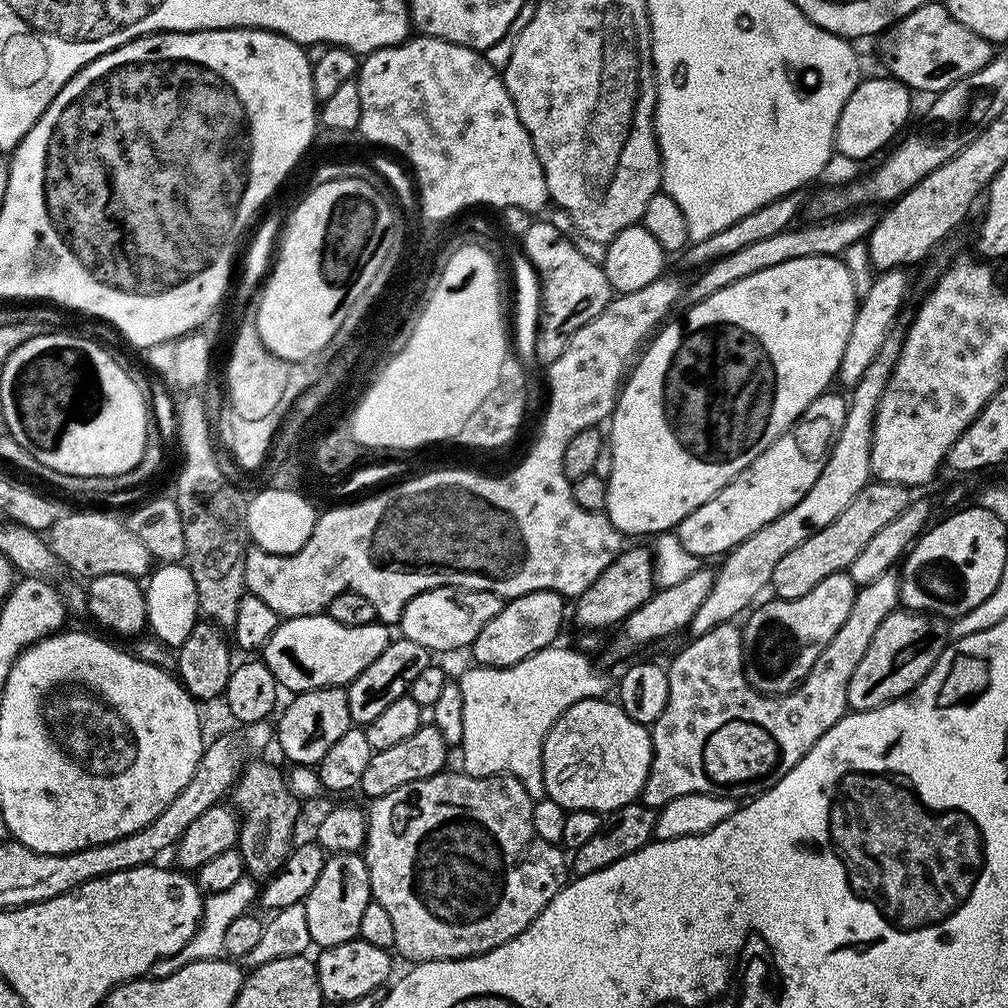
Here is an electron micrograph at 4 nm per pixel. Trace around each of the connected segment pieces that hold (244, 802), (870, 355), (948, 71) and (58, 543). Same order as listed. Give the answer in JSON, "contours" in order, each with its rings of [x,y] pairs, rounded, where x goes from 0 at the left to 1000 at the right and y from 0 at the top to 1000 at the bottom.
{"contours":[[[[262,752],[241,759],[228,786],[229,797],[238,814],[238,850],[242,853],[243,866],[250,871],[273,869],[282,858],[282,852],[292,840],[290,824],[299,806],[299,795],[288,784],[285,769],[258,753]]],[[[895,266],[874,270],[858,290],[856,287],[847,312],[847,323],[843,323],[843,335],[839,335],[839,347],[835,347],[835,359],[829,368],[829,377],[834,381],[834,386],[844,387],[851,383],[851,379],[855,379],[855,371],[859,371],[863,359],[871,355],[871,347],[875,347],[882,333],[886,332],[888,325],[885,324],[888,323],[889,316],[893,313],[893,305],[901,294],[901,272]]],[[[918,2],[911,6],[911,10],[899,14],[872,33],[872,40],[876,70],[885,78],[894,79],[909,93],[928,93],[938,89],[946,81],[966,73],[966,69],[974,69],[974,65],[982,63],[986,55],[984,41],[966,34],[962,26],[954,26],[954,22],[946,19],[937,2]]],[[[64,507],[50,525],[50,539],[57,557],[82,573],[101,569],[125,569],[143,573],[150,568],[153,557],[149,546],[125,523],[124,517],[107,508]]]]}

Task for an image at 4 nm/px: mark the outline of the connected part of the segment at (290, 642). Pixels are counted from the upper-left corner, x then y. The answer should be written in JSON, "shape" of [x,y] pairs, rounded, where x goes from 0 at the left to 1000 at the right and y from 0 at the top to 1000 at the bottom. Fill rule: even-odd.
{"shape":[[[323,609],[282,613],[263,637],[260,654],[272,669],[275,680],[279,684],[287,683],[290,688],[313,683],[343,681],[355,673],[355,669],[359,669],[359,665],[363,665],[379,645],[383,645],[387,637],[385,627],[386,620],[376,617],[344,623]]]}

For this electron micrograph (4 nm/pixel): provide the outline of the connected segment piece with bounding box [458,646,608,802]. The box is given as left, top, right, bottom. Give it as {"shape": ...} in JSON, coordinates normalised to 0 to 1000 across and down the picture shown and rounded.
{"shape":[[[549,641],[534,645],[526,653],[514,657],[505,663],[478,663],[467,661],[454,672],[458,685],[460,703],[458,704],[458,720],[460,721],[459,765],[466,770],[512,770],[518,780],[526,788],[528,795],[541,793],[540,769],[538,768],[538,744],[542,728],[550,720],[550,716],[563,702],[578,694],[595,692],[600,689],[603,675],[595,667],[587,664],[587,659],[578,651],[578,646],[570,647],[567,643]]]}

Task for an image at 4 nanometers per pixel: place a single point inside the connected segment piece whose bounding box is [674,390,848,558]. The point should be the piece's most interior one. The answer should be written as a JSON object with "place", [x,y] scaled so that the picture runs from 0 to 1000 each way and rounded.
{"place":[773,473]}

